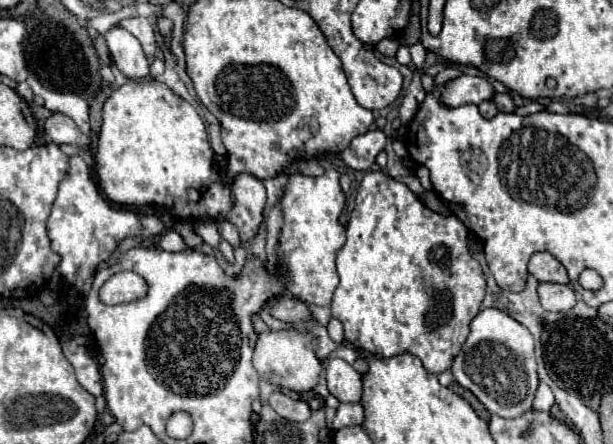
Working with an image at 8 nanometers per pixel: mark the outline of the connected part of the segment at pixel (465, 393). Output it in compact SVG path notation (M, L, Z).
M453 382L449 388L451 388L453 392L457 392L461 398L465 398L465 400L467 400L467 402L469 402L469 404L475 408L475 412L477 412L477 414L479 414L479 416L481 416L485 422L489 422L491 414L485 410L485 406L483 406L483 404L481 404L481 402L479 402L479 400L477 400L477 398L475 398L471 392L469 392L469 390L465 390L465 388L463 388L463 386L459 386L457 382Z

